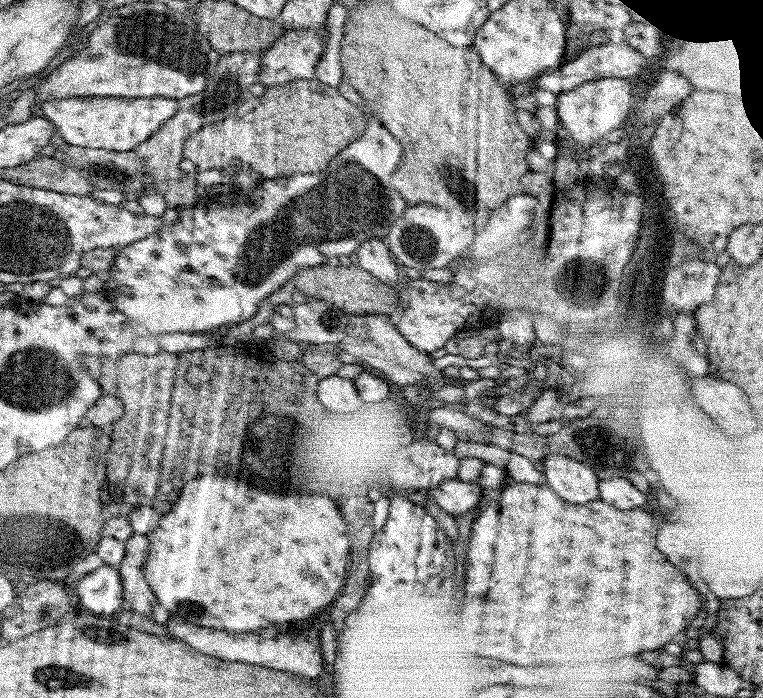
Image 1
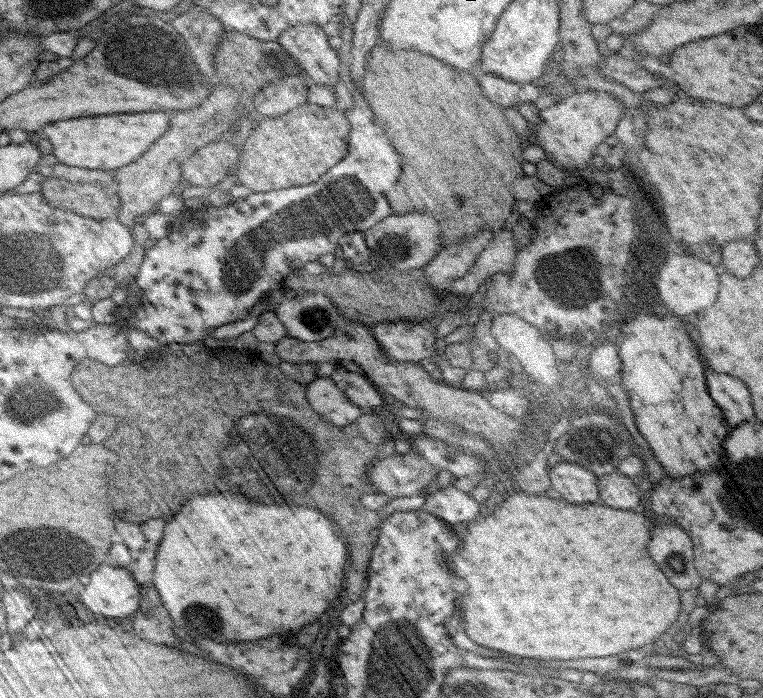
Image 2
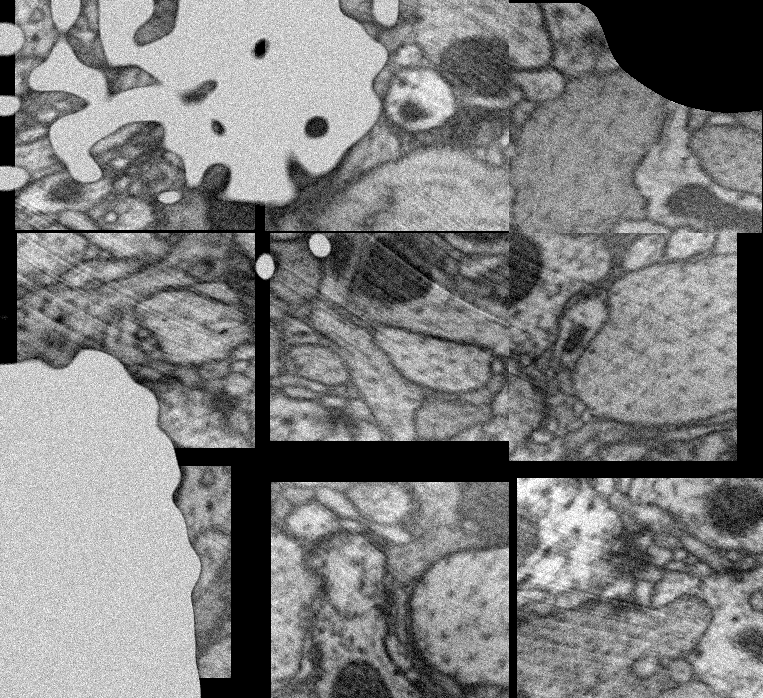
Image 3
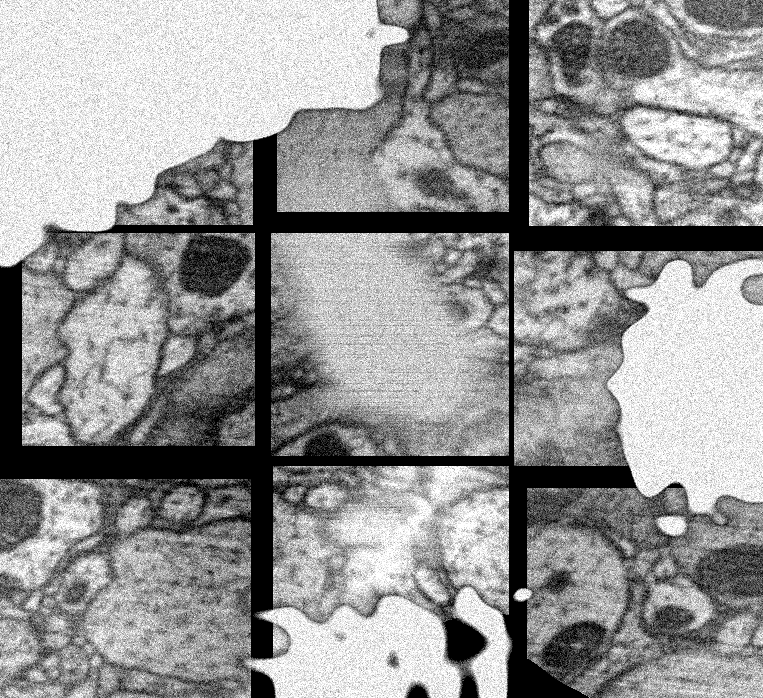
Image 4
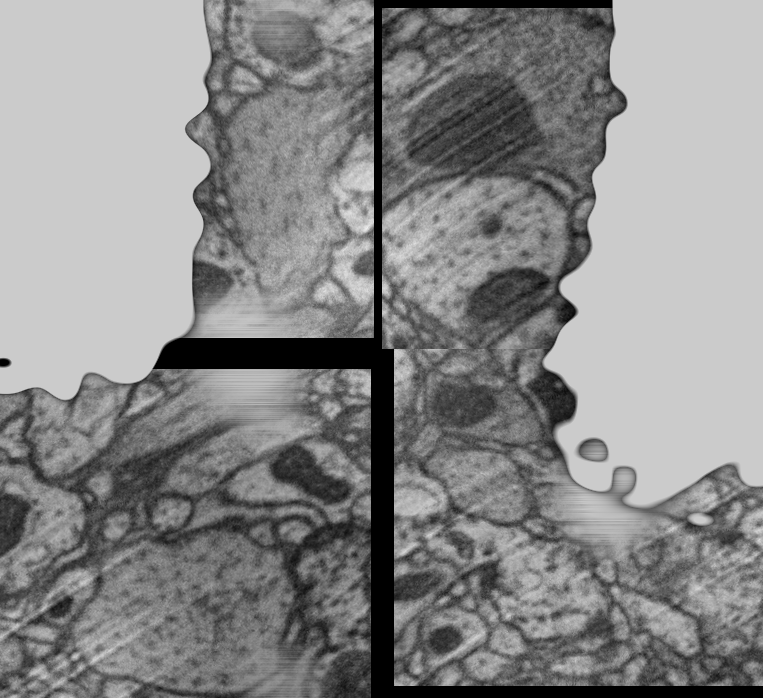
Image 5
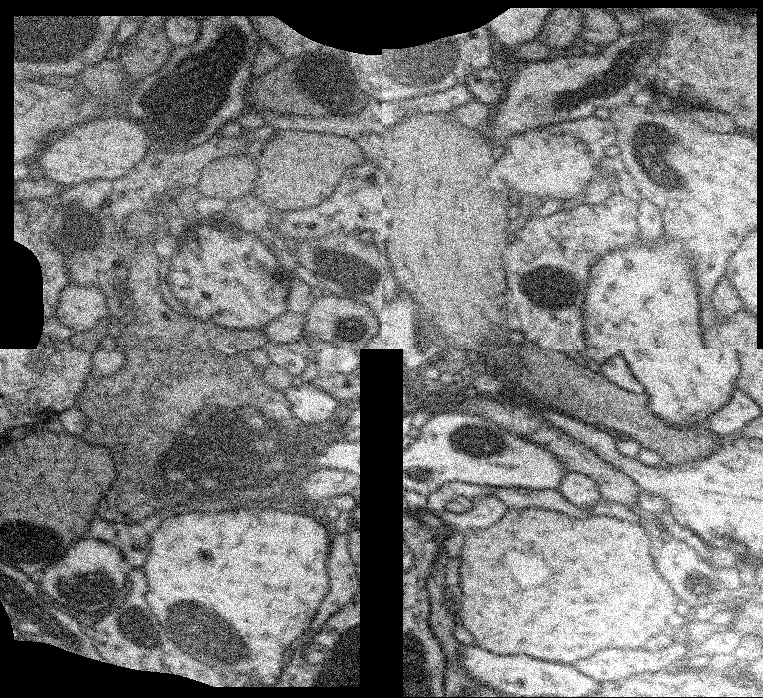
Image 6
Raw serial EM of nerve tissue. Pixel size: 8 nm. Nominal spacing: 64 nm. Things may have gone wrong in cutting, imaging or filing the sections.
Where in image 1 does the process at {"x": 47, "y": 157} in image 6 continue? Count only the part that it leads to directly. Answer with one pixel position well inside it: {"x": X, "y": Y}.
{"x": 105, "y": 123}

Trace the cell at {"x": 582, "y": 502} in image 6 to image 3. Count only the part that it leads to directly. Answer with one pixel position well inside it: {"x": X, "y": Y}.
{"x": 691, "y": 241}

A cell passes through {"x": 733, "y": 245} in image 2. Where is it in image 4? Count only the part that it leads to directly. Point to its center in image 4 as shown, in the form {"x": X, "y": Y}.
{"x": 43, "y": 255}

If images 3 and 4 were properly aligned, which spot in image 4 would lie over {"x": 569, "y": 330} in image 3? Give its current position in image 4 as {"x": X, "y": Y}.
{"x": 70, "y": 578}

